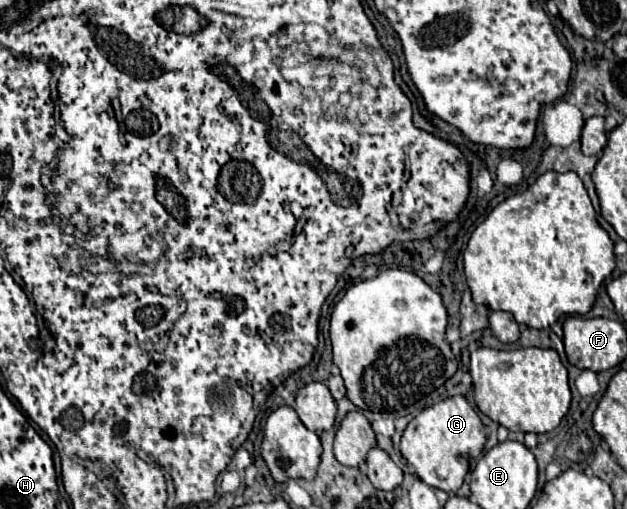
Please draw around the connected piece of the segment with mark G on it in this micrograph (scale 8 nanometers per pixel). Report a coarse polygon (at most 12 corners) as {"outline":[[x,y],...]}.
{"outline":[[463,395],[415,415],[399,451],[429,487],[455,493],[481,455]]}

